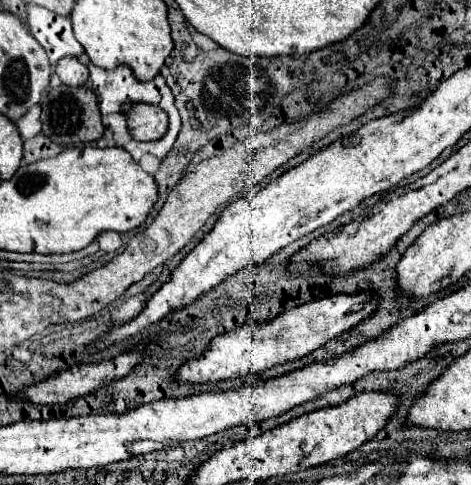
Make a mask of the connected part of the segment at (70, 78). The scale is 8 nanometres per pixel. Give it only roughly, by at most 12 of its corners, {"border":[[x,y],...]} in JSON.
{"border":[[75,56],[55,64],[55,74],[63,84],[81,86],[89,70]]}

